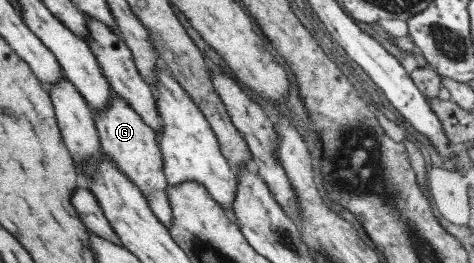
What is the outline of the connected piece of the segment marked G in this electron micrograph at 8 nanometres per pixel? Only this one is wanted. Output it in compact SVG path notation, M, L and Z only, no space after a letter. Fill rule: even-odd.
M113 92L106 108L100 112L93 109L102 151L144 193L149 207L163 225L169 227L173 216L167 197L168 181L163 171L163 156L158 142L158 133L128 104L128 101Z

